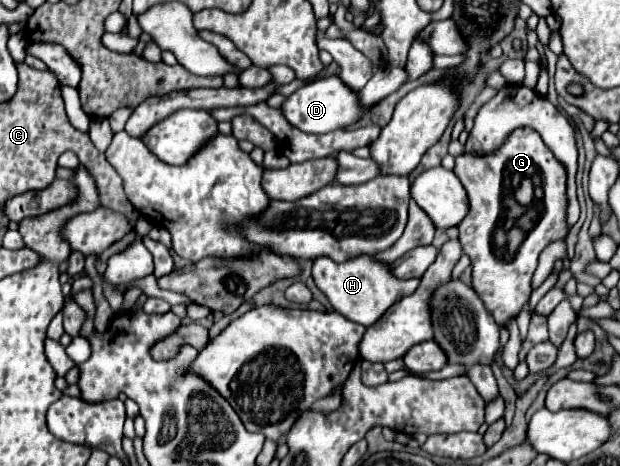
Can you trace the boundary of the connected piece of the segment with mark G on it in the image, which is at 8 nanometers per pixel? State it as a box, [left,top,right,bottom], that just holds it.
[455,128,571,326]

